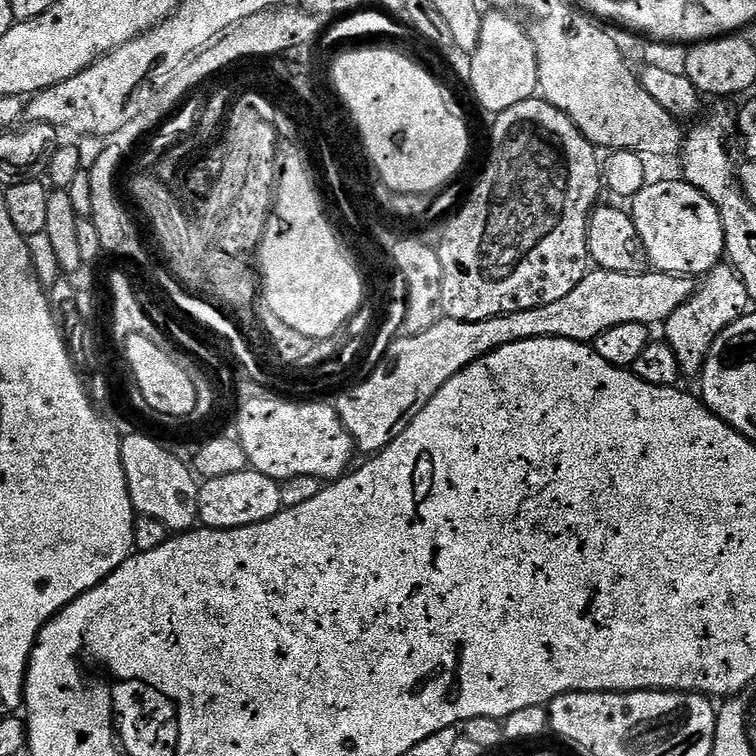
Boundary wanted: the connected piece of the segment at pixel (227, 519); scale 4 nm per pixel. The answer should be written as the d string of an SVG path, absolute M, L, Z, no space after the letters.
M245 470L238 474L222 474L222 478L210 478L200 484L198 494L199 523L205 528L230 530L242 526L254 526L274 518L282 511L280 485L266 474Z

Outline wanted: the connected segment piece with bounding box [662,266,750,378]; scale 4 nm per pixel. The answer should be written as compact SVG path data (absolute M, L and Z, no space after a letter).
M717 266L703 277L695 294L685 304L678 306L678 310L674 310L674 314L670 314L670 318L662 325L663 339L674 352L674 358L678 360L678 366L685 377L699 377L716 336L722 334L722 330L726 330L726 326L730 326L738 318L749 315L748 307L750 301L746 286L735 268Z

